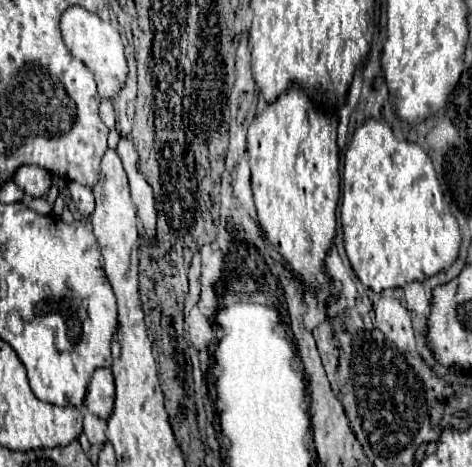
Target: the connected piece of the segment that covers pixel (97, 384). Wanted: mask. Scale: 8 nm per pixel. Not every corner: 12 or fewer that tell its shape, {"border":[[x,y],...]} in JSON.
{"border":[[110,368],[92,374],[84,408],[106,420],[114,408]]}

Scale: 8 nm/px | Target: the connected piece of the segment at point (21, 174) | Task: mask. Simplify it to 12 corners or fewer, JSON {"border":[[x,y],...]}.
{"border":[[34,164],[20,166],[14,180],[32,198],[50,188],[50,172]]}

